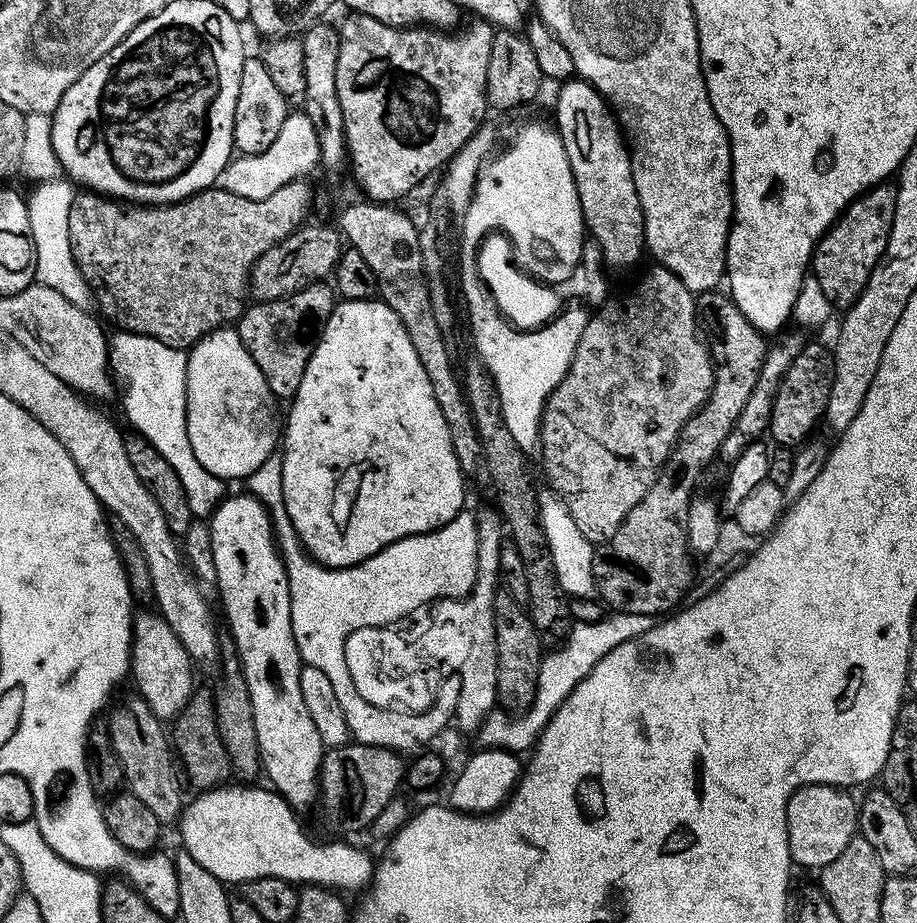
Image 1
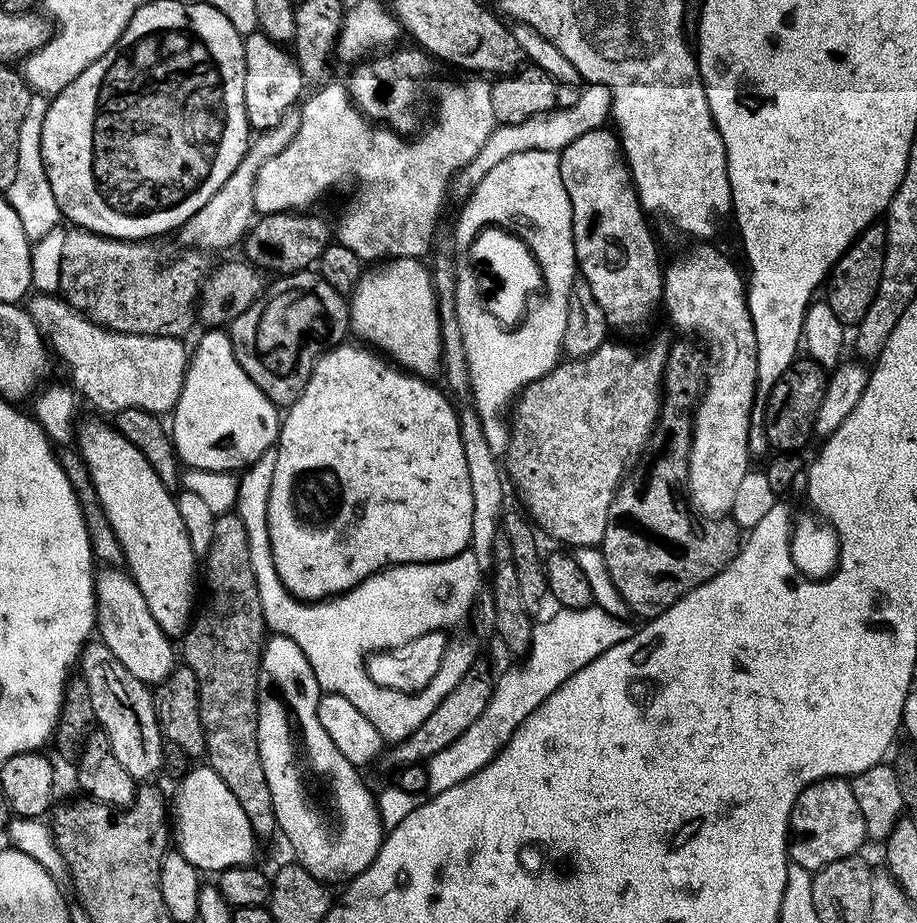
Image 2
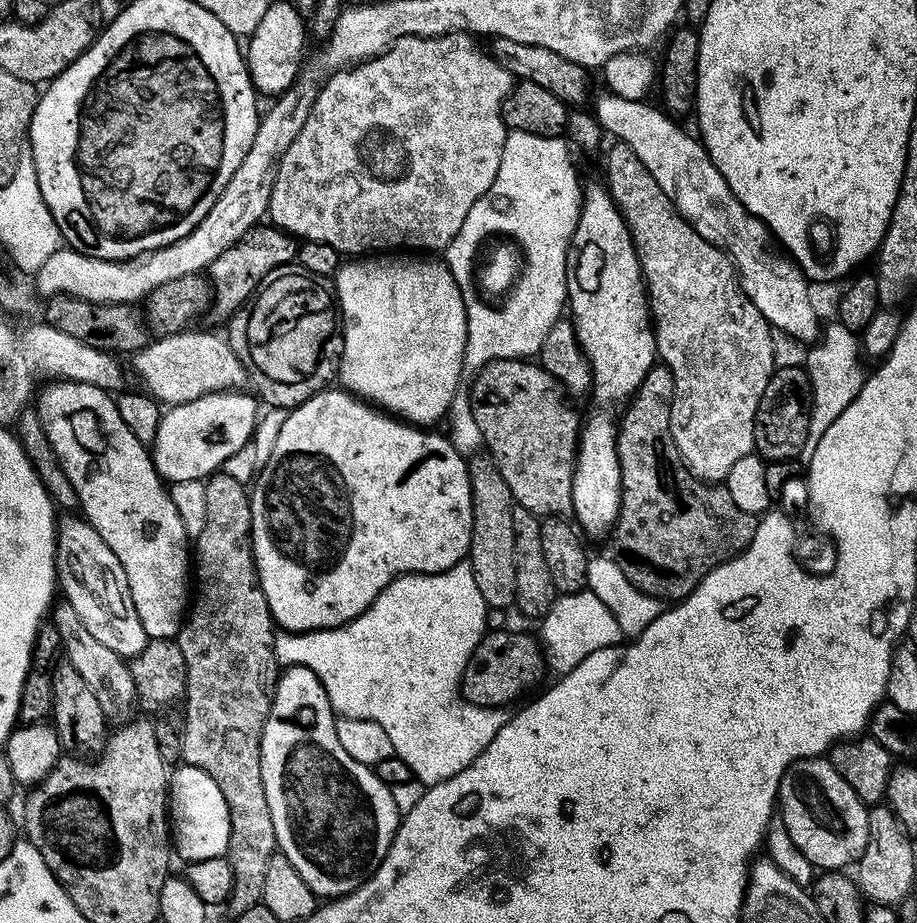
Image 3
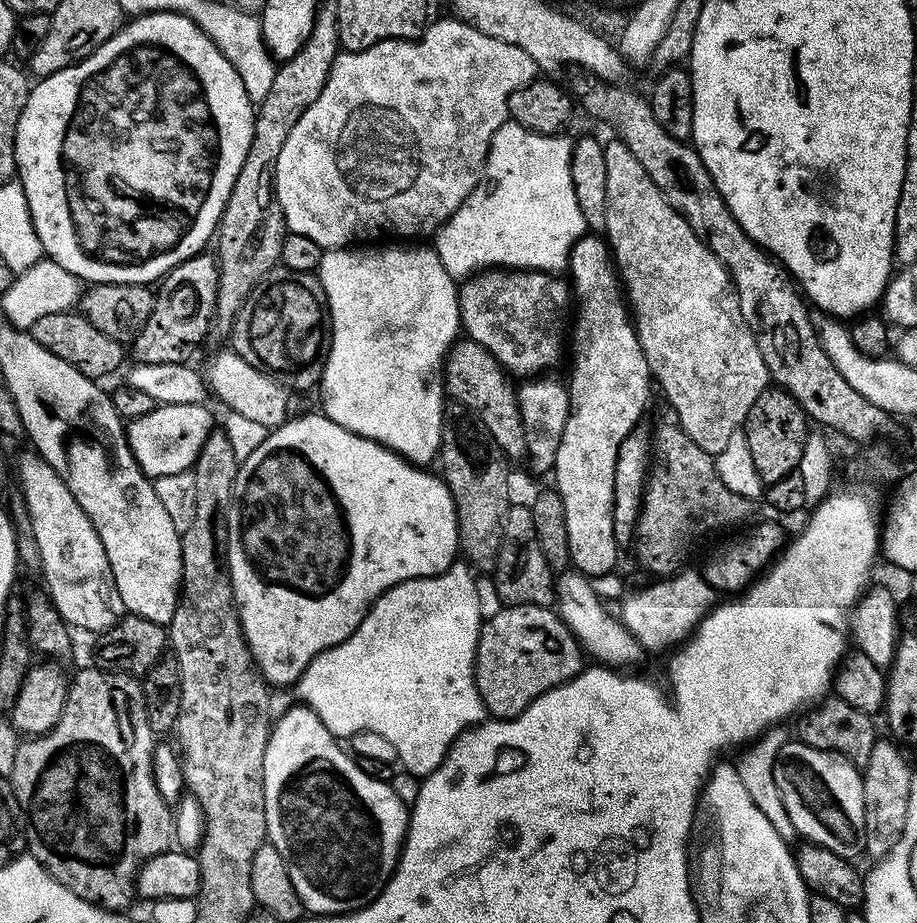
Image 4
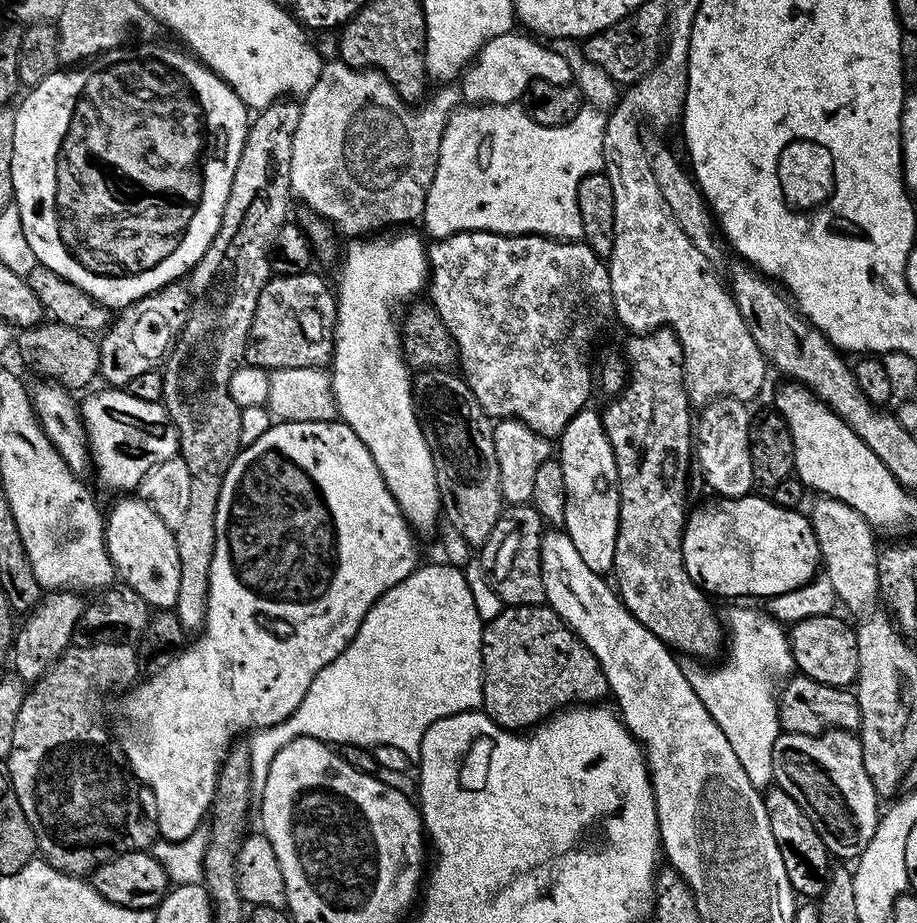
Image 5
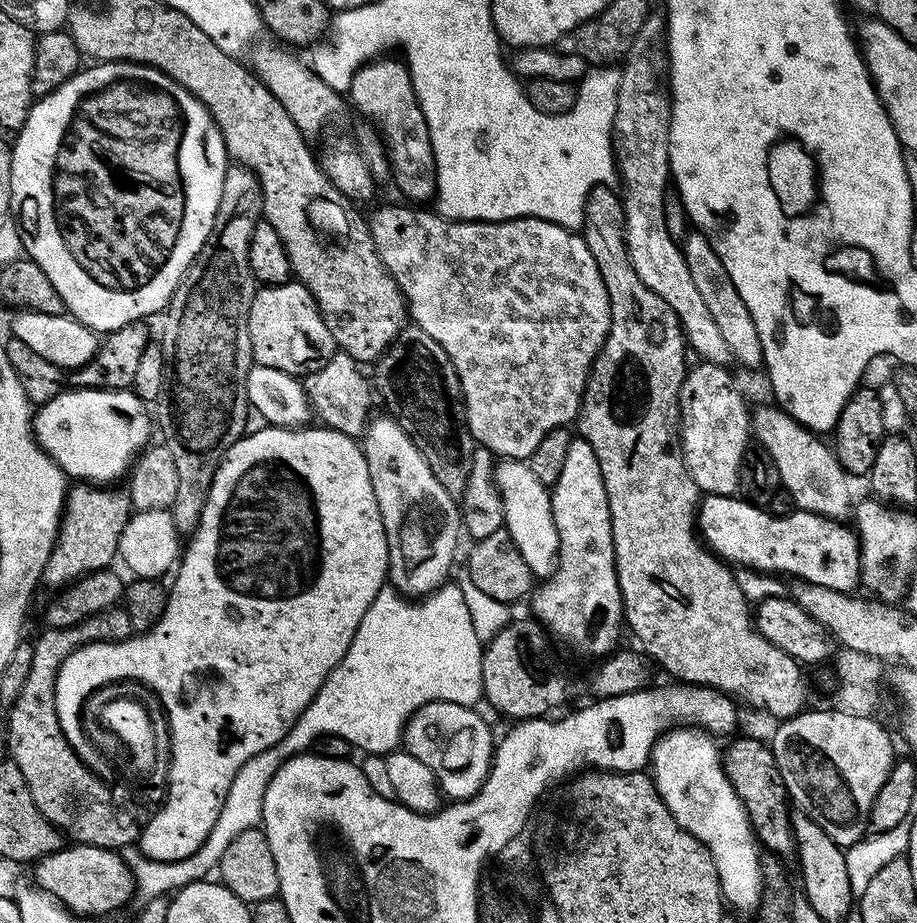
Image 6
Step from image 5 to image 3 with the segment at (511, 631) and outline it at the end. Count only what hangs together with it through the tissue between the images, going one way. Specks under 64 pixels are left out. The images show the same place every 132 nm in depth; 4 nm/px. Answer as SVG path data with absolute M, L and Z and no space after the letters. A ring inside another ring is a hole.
M485 631L478 646L466 662L462 681L462 696L469 704L489 710L511 706L523 692L528 692L546 673L545 655L541 641L524 632Z

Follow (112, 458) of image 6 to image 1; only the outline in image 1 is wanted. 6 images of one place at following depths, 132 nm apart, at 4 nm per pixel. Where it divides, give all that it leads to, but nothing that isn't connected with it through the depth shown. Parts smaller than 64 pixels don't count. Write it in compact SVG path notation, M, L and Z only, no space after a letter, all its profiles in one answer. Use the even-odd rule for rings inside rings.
M225 326L214 330L192 345L185 359L182 383L187 406L188 440L193 447L195 458L210 471L210 474L215 474L226 482L232 482L234 478L247 479L266 458L277 451L280 428L278 424L276 426L274 418L274 408L270 398L272 389L266 382L261 368L246 350L240 333L235 327Z

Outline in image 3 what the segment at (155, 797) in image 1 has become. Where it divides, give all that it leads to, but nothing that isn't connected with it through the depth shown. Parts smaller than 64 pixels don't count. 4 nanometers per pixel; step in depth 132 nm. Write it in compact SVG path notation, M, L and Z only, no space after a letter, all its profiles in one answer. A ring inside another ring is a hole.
M67 602L57 603L51 609L50 623L58 630L63 659L70 666L74 666L74 670L78 670L78 674L82 674L86 686L90 686L90 690L94 690L94 698L98 698L105 717L131 717L133 715L133 713L131 714L132 707L134 709L137 707L138 697L134 678L128 669L129 661L125 657L114 654L114 650L110 650L110 646L102 646L102 642L98 642L98 638L94 638L94 634L90 634L90 630L86 630L86 622L82 622L82 618L78 618L74 606L70 606Z

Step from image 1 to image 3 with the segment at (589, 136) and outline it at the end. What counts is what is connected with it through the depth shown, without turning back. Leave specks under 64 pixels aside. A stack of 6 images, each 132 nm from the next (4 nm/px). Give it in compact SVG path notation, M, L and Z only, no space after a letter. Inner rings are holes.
M603 183L583 185L580 217L568 244L566 282L566 304L569 309L572 307L570 319L576 325L577 342L583 348L592 371L590 396L600 404L627 405L642 378L646 378L652 365L657 363L656 334L654 317L648 306L648 289L644 287L644 275L636 257L632 235Z

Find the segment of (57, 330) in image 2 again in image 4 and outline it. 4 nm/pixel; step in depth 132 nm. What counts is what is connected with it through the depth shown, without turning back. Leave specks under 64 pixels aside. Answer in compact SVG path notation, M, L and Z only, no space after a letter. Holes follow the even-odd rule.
M234 350L220 352L208 364L208 369L203 369L202 375L207 381L213 397L217 396L228 412L237 412L245 418L251 418L268 429L279 428L285 420L289 419L288 396L289 389L285 388L275 376L250 366L246 358L242 358Z

